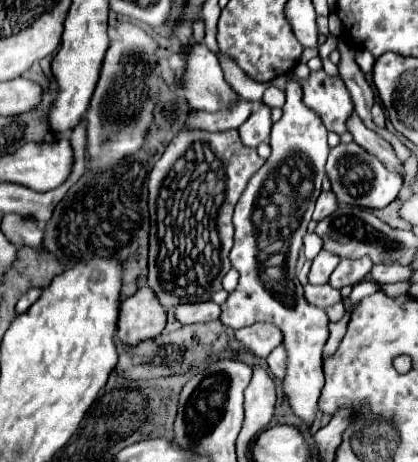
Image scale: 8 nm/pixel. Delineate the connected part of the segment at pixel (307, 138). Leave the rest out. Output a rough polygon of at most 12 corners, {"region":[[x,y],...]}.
{"region":[[287,77],[271,155],[235,207],[221,323],[283,331],[283,391],[311,425],[323,309],[295,265],[329,145]]}

